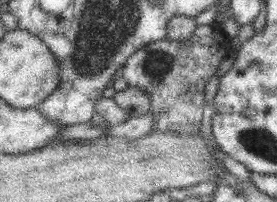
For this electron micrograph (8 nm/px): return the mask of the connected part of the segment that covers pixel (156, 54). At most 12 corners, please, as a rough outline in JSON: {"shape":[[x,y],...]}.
{"shape":[[218,25],[134,53],[127,85],[156,131],[200,134],[206,85],[231,55]]}

